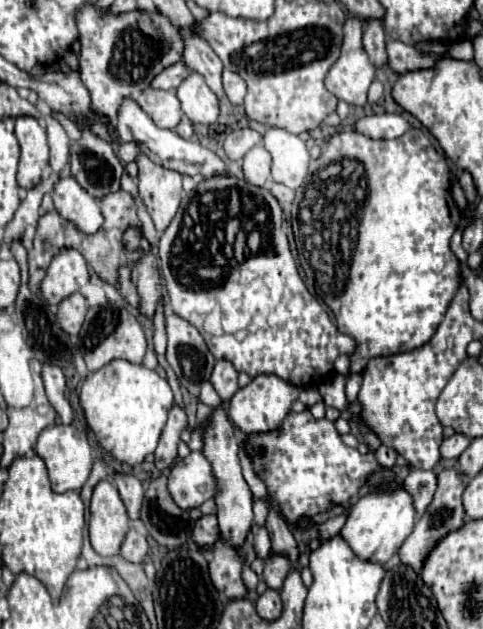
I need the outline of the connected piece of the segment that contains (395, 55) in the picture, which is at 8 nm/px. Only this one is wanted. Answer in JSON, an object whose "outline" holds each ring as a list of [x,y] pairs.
{"outline":[[[397,40],[387,42],[387,52],[389,52],[389,68],[393,68],[397,74],[419,70],[419,68],[431,68],[439,58],[439,56],[419,54],[415,46],[407,46]]]}

